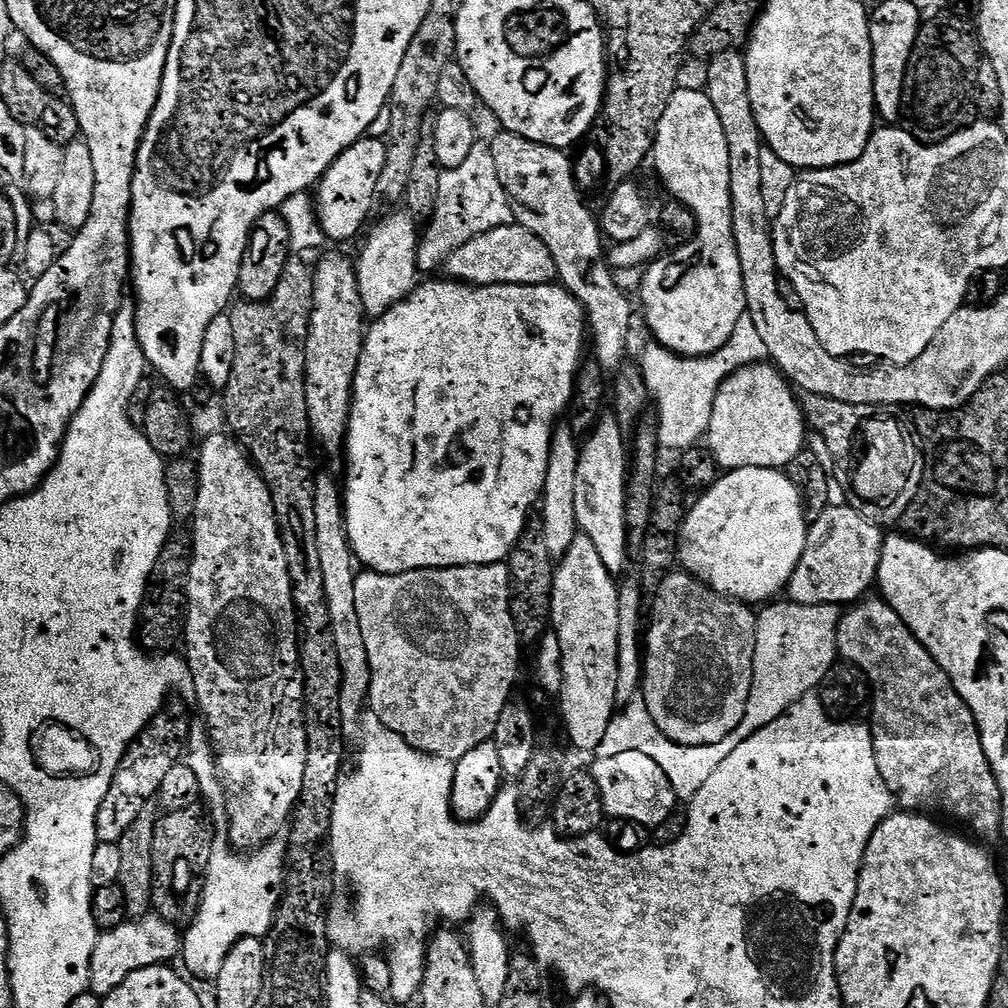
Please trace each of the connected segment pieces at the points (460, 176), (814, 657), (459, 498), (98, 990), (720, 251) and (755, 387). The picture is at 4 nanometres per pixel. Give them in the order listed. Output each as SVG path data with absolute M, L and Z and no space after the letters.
M477 142L474 150L470 150L470 154L466 157L466 162L462 162L462 166L446 168L441 171L440 185L438 186L438 206L434 210L432 219L427 221L425 228L428 229L423 229L420 244L416 248L417 269L421 273L428 272L424 274L435 273L432 272L435 268L437 270L443 269L444 264L450 258L450 254L454 254L454 250L458 250L458 246L466 246L466 242L470 242L470 238L474 238L478 234L486 234L491 228L513 223L513 220L512 204L498 178L498 170L494 166L492 145L488 142Z
M772 602L759 609L756 618L754 678L750 686L750 698L746 702L746 714L742 718L742 722L738 722L738 726L734 726L734 730L730 730L730 734L726 734L726 738L722 738L722 742L714 742L710 746L682 746L678 742L666 738L666 734L662 734L662 730L658 730L654 718L650 718L650 710L646 706L643 695L637 694L613 715L610 726L606 730L606 738L602 738L600 743L599 755L614 758L614 754L626 754L626 750L638 750L638 754L647 754L648 757L654 758L654 762L658 762L658 766L662 766L666 778L670 778L670 782L676 787L677 801L691 802L698 794L698 790L702 790L702 785L710 779L710 774L714 774L714 770L718 770L718 765L737 746L742 746L742 742L746 742L746 738L750 738L750 734L762 730L762 726L770 726L770 722L774 722L782 714L786 714L786 710L790 710L790 706L797 704L803 696L815 693L826 678L826 674L838 662L836 627L840 625L841 609L834 604L806 606L791 602L780 603Z
M428 278L428 279L425 279L425 280L428 280L428 281L426 281L426 282L425 282L425 284L424 284L424 281L423 281L423 283L421 283L421 284L420 284L420 285L419 285L419 286L417 286L417 287L416 287L416 288L415 288L415 290L413 290L413 292L411 292L411 294L409 294L409 295L408 295L408 296L407 296L407 298L405 298L405 300L404 300L404 301L403 301L403 302L402 302L402 303L400 303L400 304L395 304L395 306L394 306L394 307L393 307L393 308L391 308L391 309L390 309L390 310L386 310L386 314L382 314L382 315L381 315L381 316L377 316L377 317L375 317L375 319L373 319L373 320L372 320L372 321L371 321L371 324L370 324L370 327L369 327L369 328L368 328L368 329L367 329L367 332L366 332L366 335L365 335L365 337L364 337L364 349L363 349L363 350L362 350L362 354L361 354L361 355L360 355L360 361L359 361L359 362L358 362L358 370L357 370L357 371L356 371L356 377L355 377L355 378L354 378L354 386L353 386L353 387L352 387L352 409L351 409L351 410L350 410L350 418L349 418L349 419L348 419L348 443L347 443L347 445L346 445L346 461L347 461L347 460L348 460L348 477L346 477L346 478L345 478L345 480L342 480L342 495L343 495L343 497L344 497L344 521L345 521L345 522L346 522L346 530L347 530L347 531L348 531L348 541L349 541L349 542L350 542L350 546L351 546L351 547L352 547L352 554L354 554L354 555L357 555L357 556L358 556L358 558L360 558L360 559L361 559L361 560L362 560L362 562L363 562L363 563L364 563L364 566L365 566L365 569L368 569L368 570L371 570L371 571L373 571L373 572L381 572L381 573L382 573L382 574L398 574L398 573L399 573L399 572L409 572L409 571L410 571L410 570L414 570L414 569L415 569L415 568L465 568L465 567L466 567L466 566L467 566L467 565L468 565L468 564L498 564L498 563L501 563L501 562L504 562L504 561L507 561L507 558L508 558L508 556L509 556L509 555L510 555L510 553L511 553L511 552L512 552L512 547L514 547L514 545L515 545L515 544L516 544L516 543L518 543L518 542L519 542L519 540L520 540L520 537L521 537L521 536L523 536L523 535L524 535L524 533L525 533L525 531L526 531L526 525L524 525L524 523L526 523L526 522L527 522L527 520L528 520L528 511L530 511L530 510L531 510L531 508L532 508L532 511L533 511L533 508L534 508L534 505L535 505L535 504L536 504L536 503L537 503L537 500L538 500L538 497L539 497L539 496L540 496L540 495L541 495L541 493L543 493L543 490L544 490L544 483L545 483L545 482L546 482L546 466L547 466L547 465L548 465L548 459L549 459L549 458L550 458L550 446L551 446L551 445L552 445L552 433L553 433L553 431L554 431L554 429L555 429L555 428L556 428L556 427L557 427L557 424L558 424L558 421L556 421L556 419L558 419L558 418L559 418L559 416L560 416L560 419L561 419L561 417L563 417L563 416L564 416L564 415L565 415L565 412L566 412L566 409L567 409L567 407L568 407L568 405L569 405L569 404L571 404L571 402L572 402L572 394L573 394L573 392L575 392L575 391L576 391L576 373L577 373L577 372L579 372L579 370L580 370L580 365L581 365L581 363L582 363L582 357L580 357L580 355L582 355L582 354L583 354L583 352L584 352L584 340L585 340L585 344L586 344L586 313L585 313L585 311L584 311L584 307L582 307L582 305L580 305L580 303L579 303L579 302L577 302L577 301L576 301L576 300L575 300L575 298L574 298L574 297L573 297L573 296L572 296L572 295L571 295L571 294L570 294L570 293L569 293L569 292L567 292L567 291L566 291L566 290L565 290L565 288L564 288L564 287L563 287L563 286L561 286L561 285L560 285L560 284L559 284L559 283L556 283L556 282L553 282L553 283L550 283L550 284L535 284L535 285L534 285L534 286L526 286L526 285L525 285L525 284L495 284L495 285L494 285L494 286L478 286L478 285L477 285L477 284L461 284L461 283L460 283L460 281L458 281L458 280L453 280L453 279L451 279L451 278L443 278L443 279L444 279L444 280L432 280L432 279L436 279L436 278Z
M157 914L129 919L128 923L97 935L94 954L90 958L89 989L101 998L109 996L126 982L126 978L130 978L130 974L134 974L134 970L155 964L167 965L175 956L177 959L181 948L182 936L177 925L168 924Z
M677 87L656 127L652 143L650 164L656 167L662 183L668 187L668 196L682 201L696 219L696 236L681 248L673 248L647 265L644 281L640 284L640 300L644 303L644 316L660 347L685 358L699 358L716 352L734 334L738 318L746 315L742 268L738 263L738 250L732 237L732 207L730 206L730 148L722 131L722 118L714 110L707 91Z
M771 362L747 364L727 376L714 398L706 433L706 447L721 469L787 469L788 463L806 448L806 417L795 395L793 385Z

